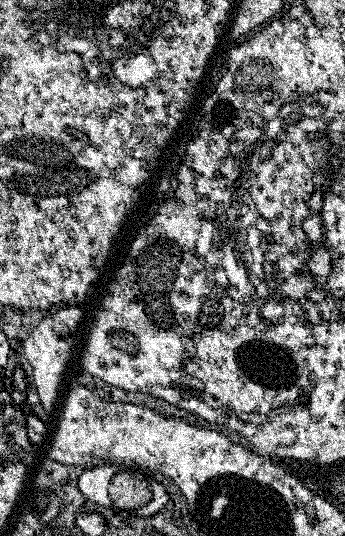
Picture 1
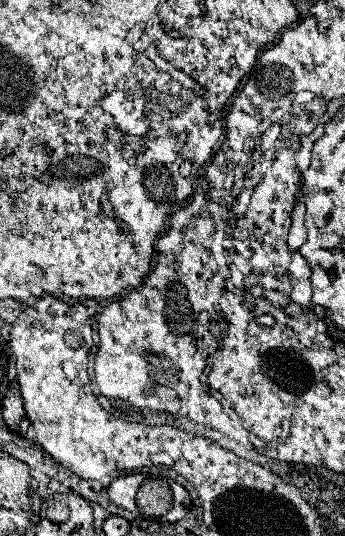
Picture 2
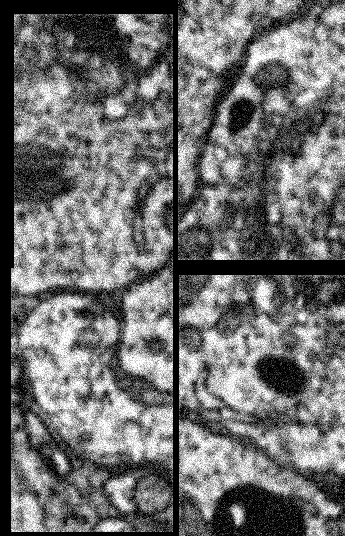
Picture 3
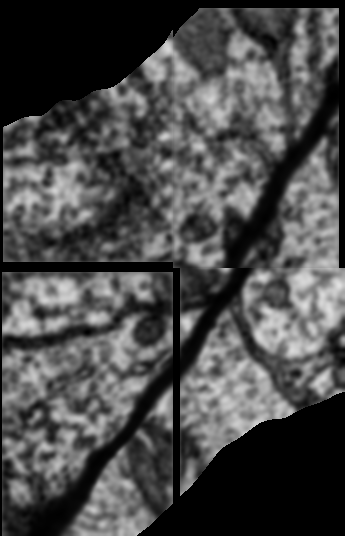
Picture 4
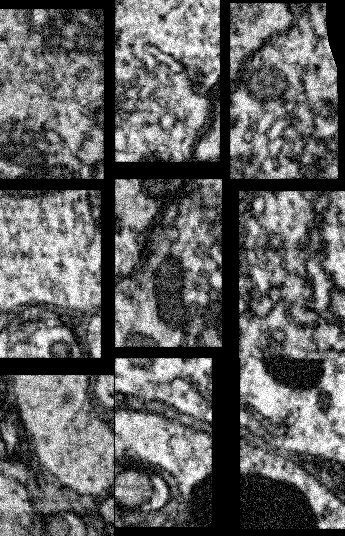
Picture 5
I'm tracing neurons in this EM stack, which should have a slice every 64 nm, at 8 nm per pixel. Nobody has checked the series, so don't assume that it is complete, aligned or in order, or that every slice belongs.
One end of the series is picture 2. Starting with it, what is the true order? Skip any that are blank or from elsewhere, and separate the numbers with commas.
2, 5, 1, 3, 4

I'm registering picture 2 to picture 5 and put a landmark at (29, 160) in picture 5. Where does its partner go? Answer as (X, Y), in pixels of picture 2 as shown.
(41, 151)

